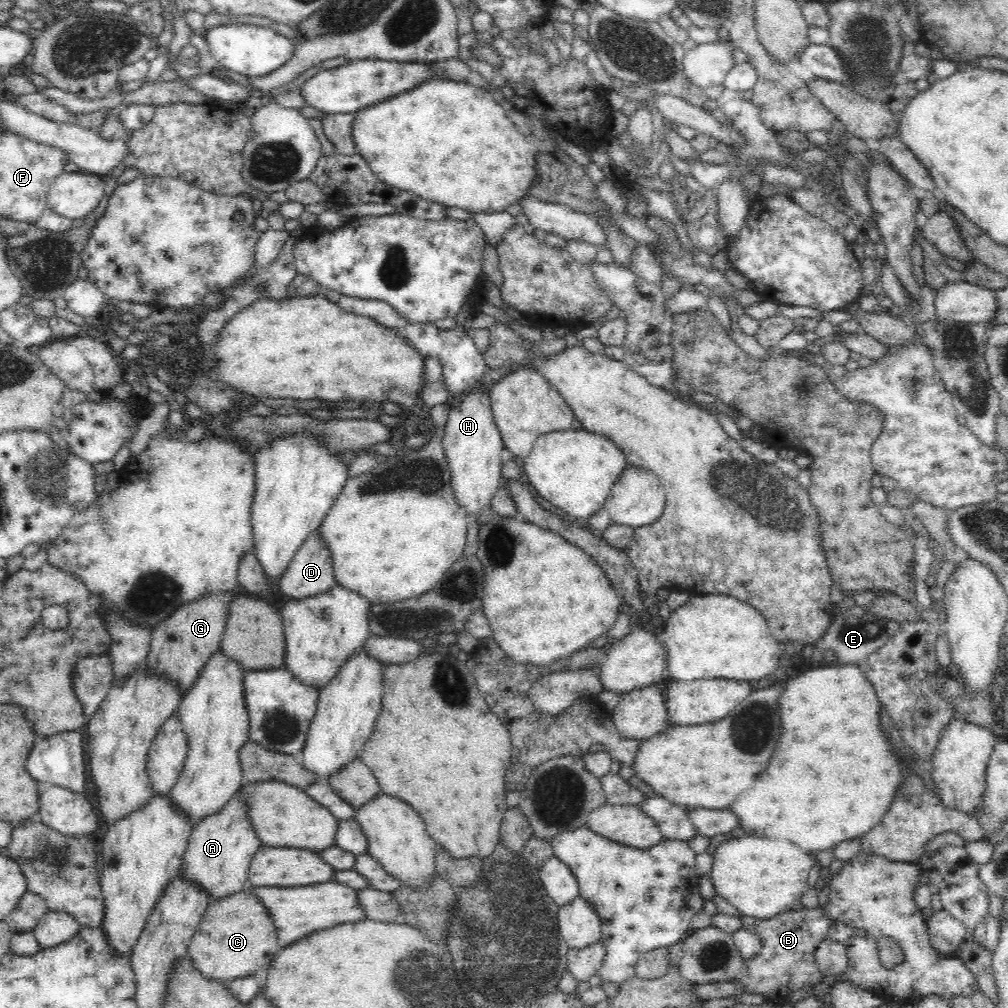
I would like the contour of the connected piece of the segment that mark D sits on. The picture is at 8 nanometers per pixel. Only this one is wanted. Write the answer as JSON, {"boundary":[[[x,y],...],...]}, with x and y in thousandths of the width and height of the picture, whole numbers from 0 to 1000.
{"boundary":[[[312,527],[294,547],[284,567],[275,577],[280,591],[290,595],[315,591],[333,580],[329,553]]]}

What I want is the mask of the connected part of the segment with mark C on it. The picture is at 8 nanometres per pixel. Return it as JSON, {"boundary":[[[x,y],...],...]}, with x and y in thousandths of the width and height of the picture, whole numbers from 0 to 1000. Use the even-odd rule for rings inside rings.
{"boundary":[[[246,879],[205,899],[191,927],[188,947],[192,958],[205,972],[224,974],[251,968],[256,960],[264,961],[276,942],[270,910]]]}

